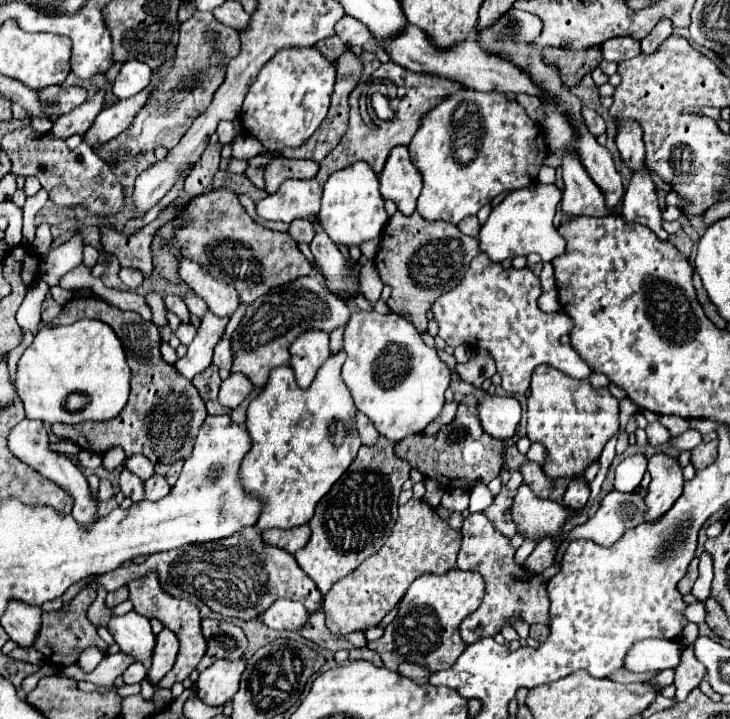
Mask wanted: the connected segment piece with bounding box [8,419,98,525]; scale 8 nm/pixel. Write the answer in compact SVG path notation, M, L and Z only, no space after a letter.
M22 419L18 425L14 425L8 433L8 449L12 451L14 457L18 457L20 461L24 461L26 465L30 465L34 471L38 471L42 477L58 483L60 487L64 487L72 497L74 497L74 509L72 509L72 517L82 523L82 525L90 525L96 519L96 509L98 509L98 501L90 499L90 489L88 489L88 481L82 475L82 471L62 453L54 453L50 449L48 443L48 431L44 427L44 423L40 421L30 421L30 419Z

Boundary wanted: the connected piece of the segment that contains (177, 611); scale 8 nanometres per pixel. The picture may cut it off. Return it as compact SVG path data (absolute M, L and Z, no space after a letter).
M148 571L144 577L130 581L126 587L130 591L128 599L132 601L134 611L140 613L140 615L144 615L144 617L148 617L148 619L162 621L162 625L168 627L170 631L174 631L174 635L180 641L180 651L178 651L178 657L176 657L174 667L158 683L158 689L170 689L176 681L188 679L188 675L196 669L196 665L200 663L200 659L206 653L206 639L202 635L202 629L200 629L200 613L198 613L198 607L194 603L186 601L186 599L178 599L178 597L172 597L166 591L162 591L162 587L158 583L158 573L156 571Z

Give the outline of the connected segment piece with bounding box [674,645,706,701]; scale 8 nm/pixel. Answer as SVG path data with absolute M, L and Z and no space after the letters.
M692 645L682 649L680 653L680 665L674 669L674 685L676 685L676 701L684 701L692 689L698 687L702 681L706 667L696 659Z

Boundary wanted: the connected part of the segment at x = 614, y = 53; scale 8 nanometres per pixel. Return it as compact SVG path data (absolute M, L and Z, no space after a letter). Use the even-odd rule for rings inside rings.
M632 37L608 39L600 45L600 49L602 49L602 57L606 61L616 61L616 63L640 55L640 43L632 41Z

